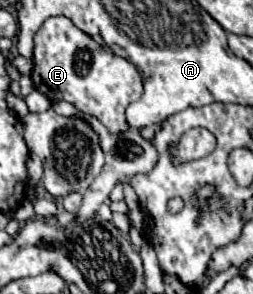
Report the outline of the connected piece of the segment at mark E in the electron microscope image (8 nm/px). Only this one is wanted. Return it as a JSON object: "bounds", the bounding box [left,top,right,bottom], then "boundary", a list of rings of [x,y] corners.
{"bounds":[32,18,142,132],"boundary":[[[48,18],[34,36],[32,84],[50,100],[66,100],[78,110],[96,116],[110,132],[128,130],[124,110],[142,96],[142,78],[138,70],[124,58],[96,44],[86,32],[76,28],[68,18]]]}

